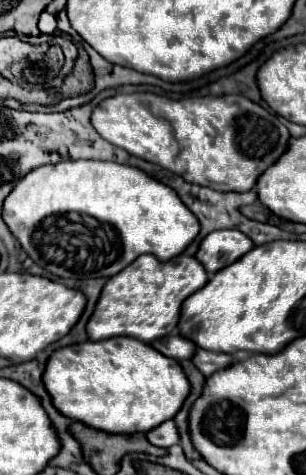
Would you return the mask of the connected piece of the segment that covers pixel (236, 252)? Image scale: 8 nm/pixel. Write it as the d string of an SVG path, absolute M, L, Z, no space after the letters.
M217 230L203 238L195 258L205 266L207 274L213 276L221 268L233 264L249 250L253 250L253 240L239 230Z

